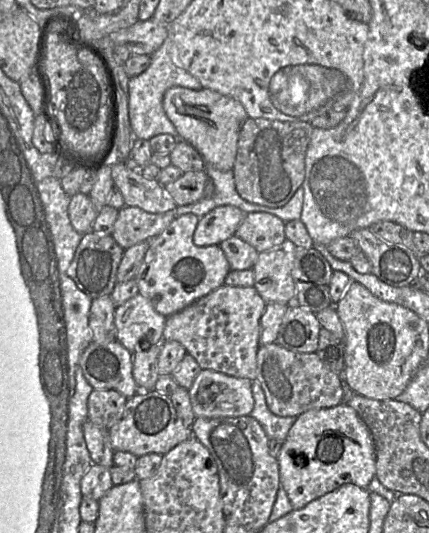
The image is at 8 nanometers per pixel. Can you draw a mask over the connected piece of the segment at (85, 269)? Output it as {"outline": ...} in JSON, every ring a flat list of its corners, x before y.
{"outline":[[90,230,82,235,66,273,78,288,92,299,111,295,117,284,117,270,124,250,112,235,99,235]]}

